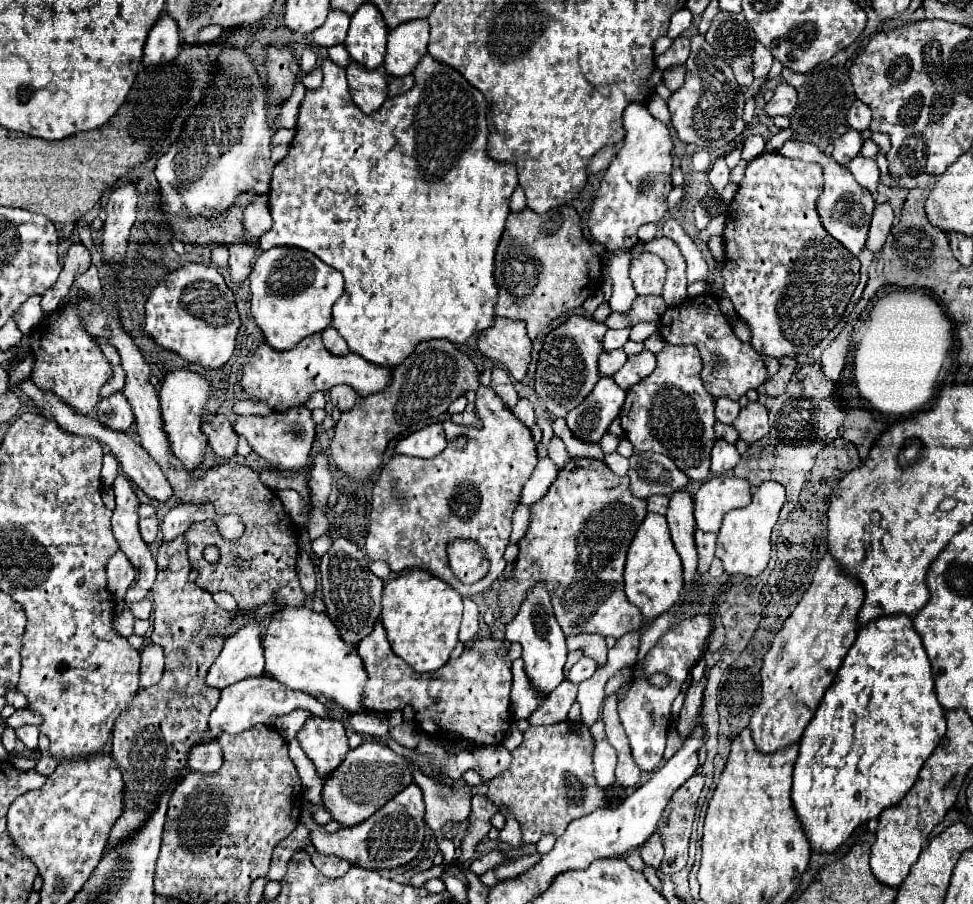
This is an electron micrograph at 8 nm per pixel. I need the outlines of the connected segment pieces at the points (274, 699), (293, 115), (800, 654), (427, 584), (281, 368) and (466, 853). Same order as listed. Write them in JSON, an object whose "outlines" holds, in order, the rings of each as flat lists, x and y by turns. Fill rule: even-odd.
{"outlines":[[[267,676,241,680,241,682,225,688,221,692,219,704,209,716,209,736,205,736,205,740,201,740,201,742,217,740,223,732,239,734,239,732,243,732,247,728,253,728,253,724,271,724,275,718,285,716,285,714,293,712,295,708,305,708,305,710,309,710,311,714,317,714,317,716,329,716,329,708,325,704,311,698,309,694,293,692,291,688,285,688,277,680,271,680]],[[297,80,293,96,281,106,281,112,277,116,277,128,295,128,297,126,299,104,301,104,303,96,305,96,305,88,303,88,301,80]],[[827,552,819,562,811,586,765,654,761,668,761,704,749,724,757,750,771,754,777,752,777,748,785,748,801,740,805,724,813,718,821,696,827,692,841,660,845,660,853,640,857,638,857,616,863,606,863,598,865,590,861,582,855,580,855,576,847,576,847,572,843,572]],[[407,570,389,580,383,588,381,624,387,632,393,652,415,672,435,672,447,660,457,644,463,600,447,582,427,570]],[[313,334,301,340,295,348,285,352,275,352,265,342,261,342,257,352,243,370,243,390,253,400,265,400,273,412,285,412,293,406,303,406,313,392,317,390,327,392,337,384,351,386,357,392,357,398,365,400,367,396,387,388,391,374,393,368,375,366,365,358,361,358,359,354,347,354,347,356,329,354,321,342,321,334]],[[473,796,471,804,473,804,473,808,471,808,471,816,469,816,469,826,467,826,465,838,461,842,459,864,469,862,473,858,477,842,487,836,487,832,491,830,491,818,499,812,497,806,487,800,487,796]]]}

